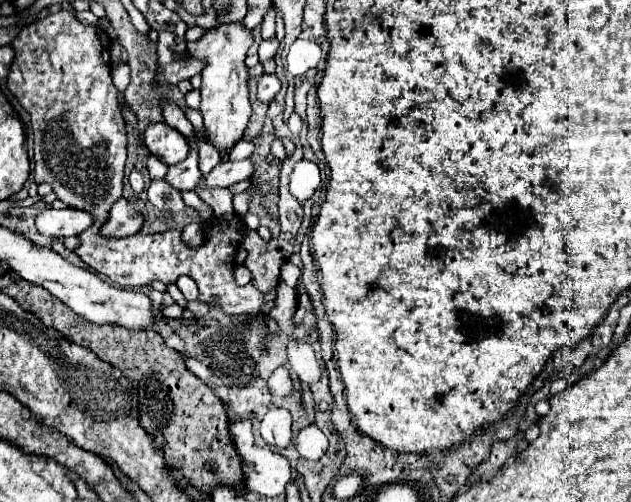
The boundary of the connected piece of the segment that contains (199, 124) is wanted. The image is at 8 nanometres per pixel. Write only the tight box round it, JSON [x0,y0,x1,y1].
[185,107,207,140]

